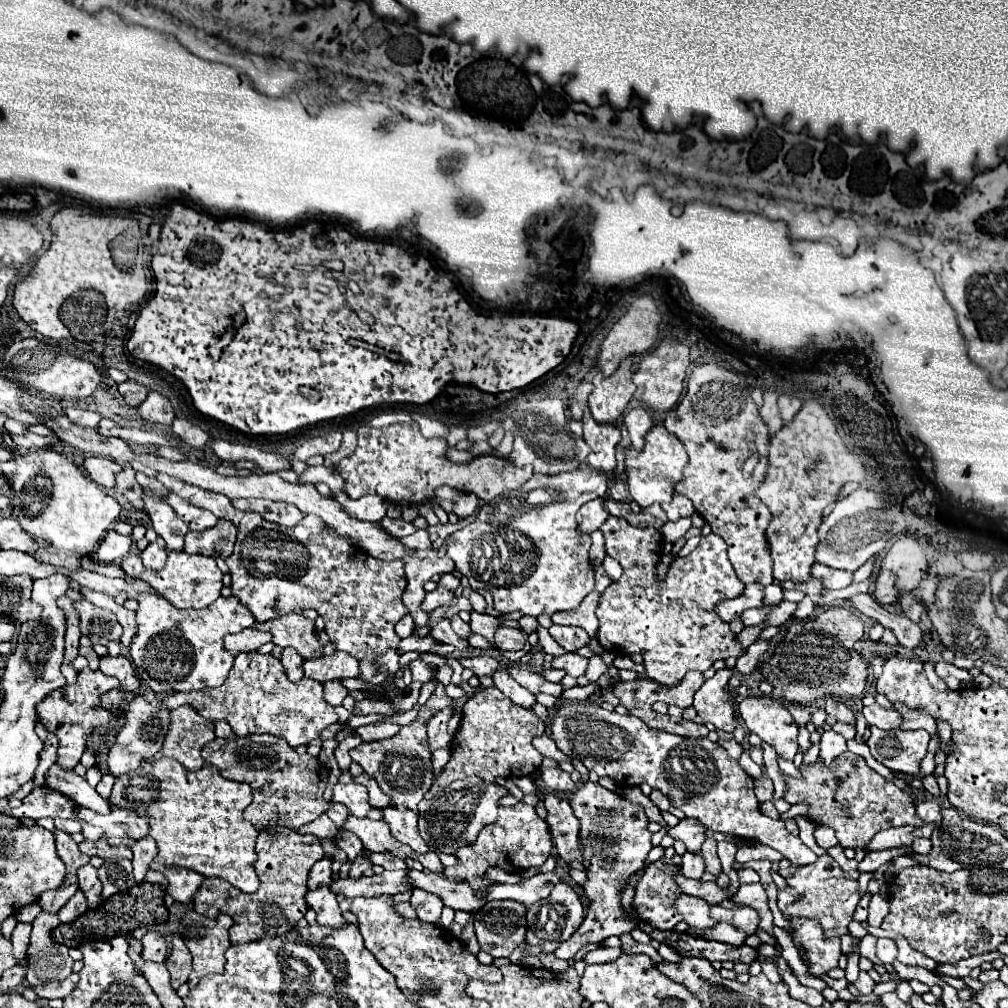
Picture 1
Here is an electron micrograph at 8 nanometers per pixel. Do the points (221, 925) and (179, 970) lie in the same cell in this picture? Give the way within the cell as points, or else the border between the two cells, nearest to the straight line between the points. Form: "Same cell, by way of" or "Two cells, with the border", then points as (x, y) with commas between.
Two cells, with the border (178, 930), (180, 937), (185, 941), (185, 946), (187, 946), (189, 952), (191, 952), (192, 954), (192, 972), (189, 976), (188, 983)

